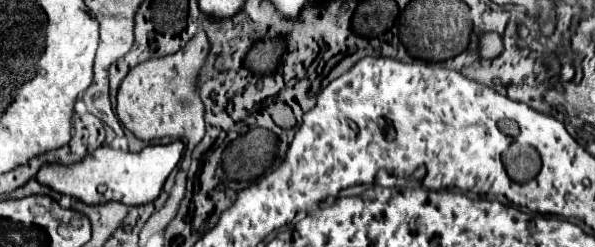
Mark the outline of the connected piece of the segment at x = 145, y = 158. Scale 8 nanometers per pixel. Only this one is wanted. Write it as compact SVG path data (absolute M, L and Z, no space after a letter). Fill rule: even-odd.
M173 141L169 145L149 145L139 153L101 145L93 153L89 153L83 161L77 161L77 165L55 165L55 163L43 165L37 173L37 181L41 185L49 185L61 195L81 199L89 205L97 205L105 201L121 201L133 207L133 205L149 203L159 195L167 175L179 163L181 153L183 153L181 141Z

